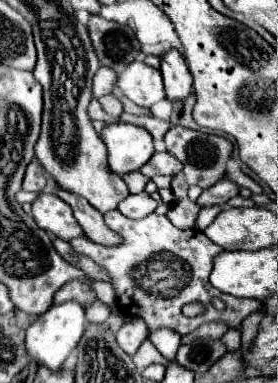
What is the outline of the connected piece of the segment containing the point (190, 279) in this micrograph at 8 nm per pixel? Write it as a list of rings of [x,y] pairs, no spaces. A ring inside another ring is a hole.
[[[111,210],[105,212],[103,218],[113,232],[123,236],[123,244],[107,248],[105,244],[95,244],[93,240],[87,240],[85,234],[77,236],[75,240],[69,240],[69,244],[75,256],[91,258],[101,270],[107,272],[117,296],[117,306],[121,310],[127,310],[123,312],[125,316],[143,318],[149,332],[155,332],[155,328],[171,328],[173,332],[179,332],[179,336],[187,336],[195,332],[201,324],[211,320],[225,320],[231,328],[237,328],[243,322],[243,318],[261,308],[259,300],[237,298],[231,294],[227,296],[211,286],[209,272],[213,268],[213,258],[221,252],[221,248],[213,244],[203,232],[179,230],[169,222],[167,216],[157,214],[145,216],[143,220],[131,220],[119,210]],[[213,298],[223,300],[227,312],[217,312],[211,304]],[[195,300],[203,302],[207,312],[197,318],[185,318],[181,314],[181,306]]]

